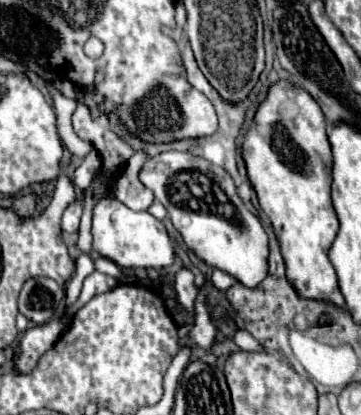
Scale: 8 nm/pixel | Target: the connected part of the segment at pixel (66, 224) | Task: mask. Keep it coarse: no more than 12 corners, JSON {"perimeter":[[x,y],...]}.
{"perimeter":[[82,203],[68,205],[62,215],[62,231],[78,233]]}

